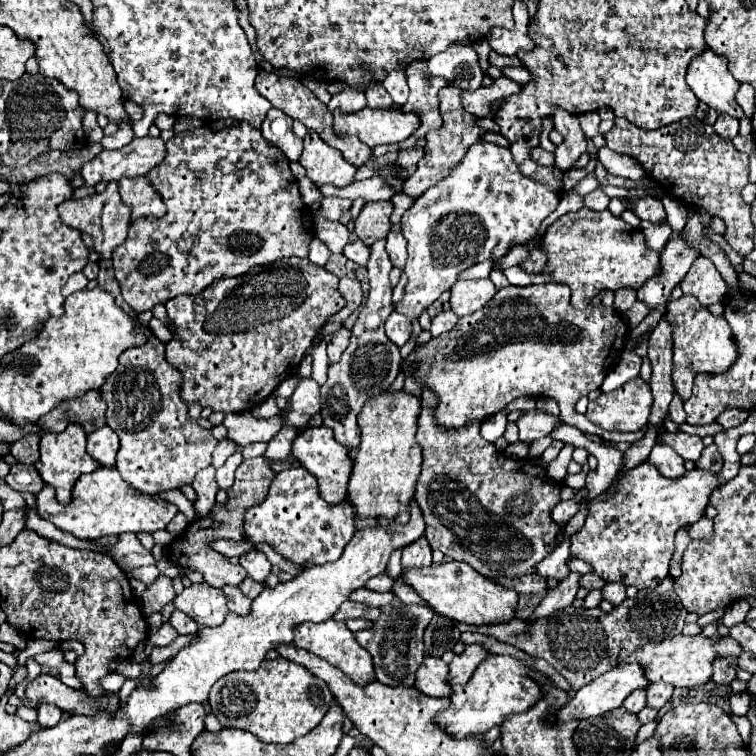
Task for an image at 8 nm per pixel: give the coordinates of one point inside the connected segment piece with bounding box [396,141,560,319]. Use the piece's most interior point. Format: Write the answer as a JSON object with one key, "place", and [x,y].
{"place":[484,206]}

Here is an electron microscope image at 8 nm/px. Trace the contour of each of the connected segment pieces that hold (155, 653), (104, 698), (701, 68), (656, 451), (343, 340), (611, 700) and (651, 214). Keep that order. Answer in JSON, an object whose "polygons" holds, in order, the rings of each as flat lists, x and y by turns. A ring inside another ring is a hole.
{"polygons":[[[194,635,176,637,176,639,174,639,170,645,166,645,166,647,154,647,154,649,152,649,152,653,148,655,148,663,156,665,156,663,164,663,164,661,172,659,172,655,176,655,176,651,178,651,180,647,184,647,186,643,190,643,192,639,194,639]],[[40,673,34,681,28,683,24,695,30,701,52,703,68,713,78,713,78,715,92,715,92,711,100,711,100,707,108,707,108,711,112,711,112,707,120,705,118,693,104,693,100,697,90,697,84,691,74,691,66,687,60,679,44,673]],[[706,49,692,59,686,73,686,83,700,101,710,105,718,113,728,113,738,120,746,117,740,105,734,101,740,83,728,71,728,61,714,51]],[[658,443,658,445,652,449,648,461,654,463,656,469,658,469,664,477,668,477,668,479,678,479,680,475,686,473,686,469,684,469,684,459,682,459,680,455,676,455,676,451,674,451,672,447,664,445,664,443]],[[342,327,340,331,336,331,336,333,332,335,332,339,330,339,330,343,328,343,330,363,336,363,336,361,342,357,344,349,348,347,348,343,350,343,350,329]],[[620,663,612,671,604,673,600,679,594,679,592,683,588,683,580,691,576,691,576,695,558,711,558,721,566,723,572,719,586,719,586,717,594,717,594,715,604,715,606,711,620,707,632,691,646,689,648,685,650,683,648,683,648,679,644,675,644,667,640,663]],[[642,197,642,199,630,201,628,209,634,211,640,219,646,219,646,221,652,221,652,223,660,223,660,221,666,219,666,211,664,211,662,203,654,197]]]}

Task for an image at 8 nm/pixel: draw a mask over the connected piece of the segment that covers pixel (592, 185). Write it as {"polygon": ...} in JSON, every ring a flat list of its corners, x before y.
{"polygon":[[588,173,572,191,578,193,578,195,588,195,590,191,594,191,598,187,598,179,594,177,594,173]]}

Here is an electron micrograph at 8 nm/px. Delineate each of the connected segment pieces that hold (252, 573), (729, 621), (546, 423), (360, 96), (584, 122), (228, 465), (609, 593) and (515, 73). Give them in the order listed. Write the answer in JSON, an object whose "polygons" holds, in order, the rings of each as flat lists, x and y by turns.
{"polygons":[[[256,549,250,551,250,553,244,553,240,557,240,565,248,571,248,577,252,577,260,583,264,583,264,579,270,573,270,567,272,567,270,561,266,559,266,555,262,551,256,551]],[[742,600,734,602,731,605,733,606,729,606,728,609,726,609,726,614,722,618,722,622,727,628,733,627,734,625,744,621,751,608,747,602]],[[532,409,532,411,524,411,516,421,516,425,520,429,520,441,536,441,540,437,550,435,560,425,560,419,544,411]],[[344,87,338,95,332,97,332,101,328,103,328,109,334,111,334,109,340,109,344,113,356,113,360,109,366,107,366,97,364,97,364,91,358,91,358,89,352,89,352,87]],[[597,112,584,113,584,115,579,115,578,119,584,134,588,138,592,138,599,133,601,119]],[[236,452,227,459,222,467,216,470,215,478,220,489,227,491,233,485,236,468,242,461,242,454]],[[608,583,608,585,602,589,602,595,604,595,604,599,608,599,610,603,620,605,620,603,626,599,626,587,624,587,622,583]],[[512,65,504,67,502,75,508,77,508,79,512,79,512,81,518,81,518,83,522,83,524,79,528,79,528,71,524,71,522,67,512,67]]]}

